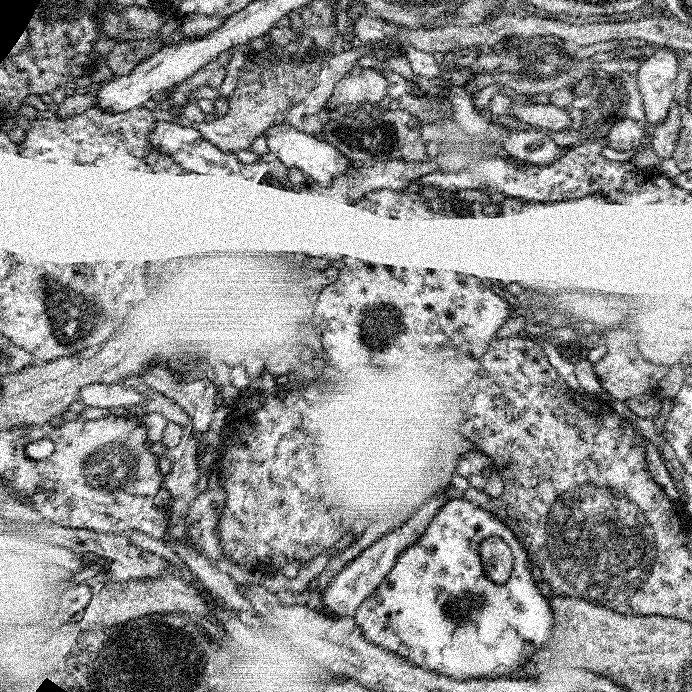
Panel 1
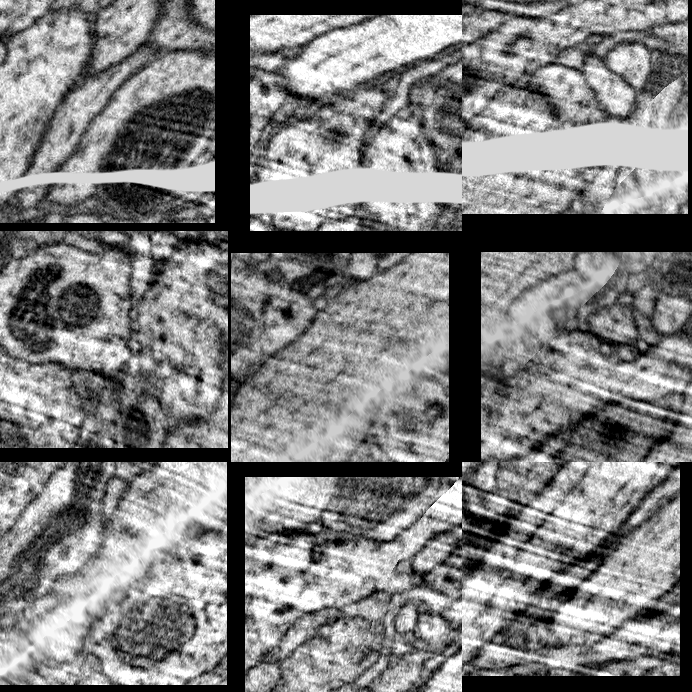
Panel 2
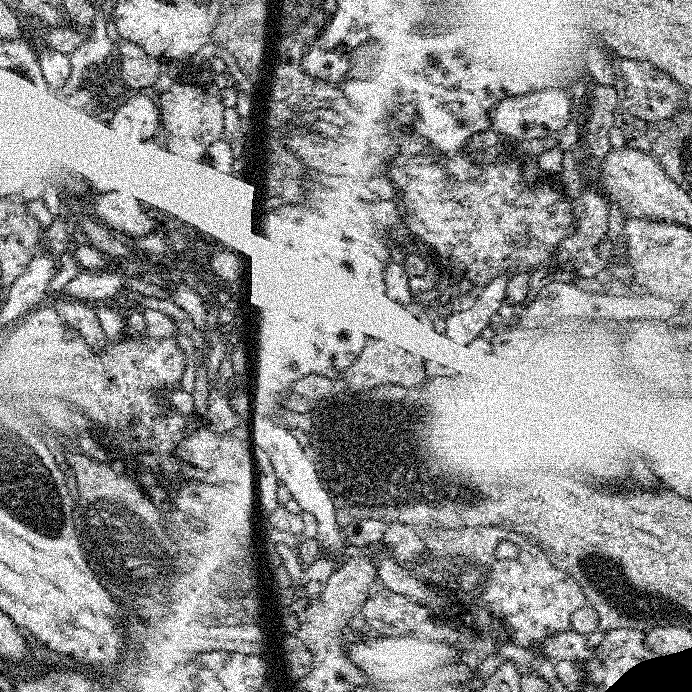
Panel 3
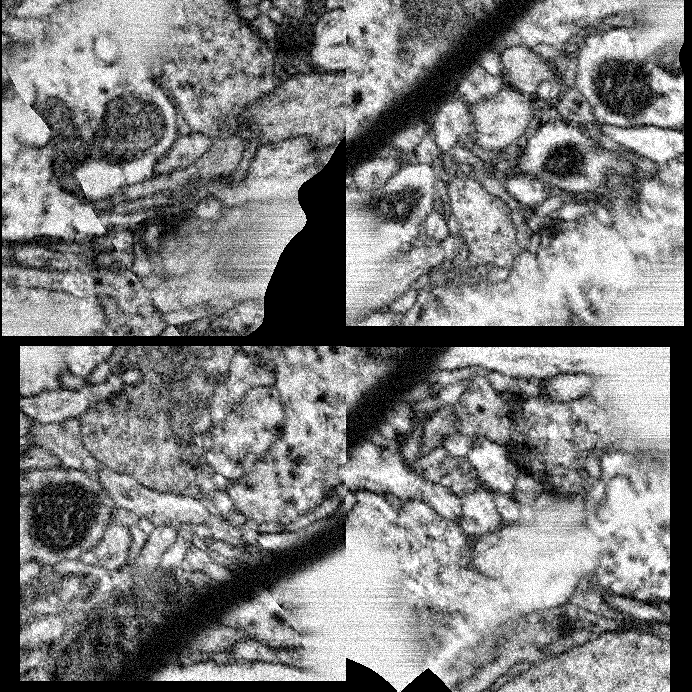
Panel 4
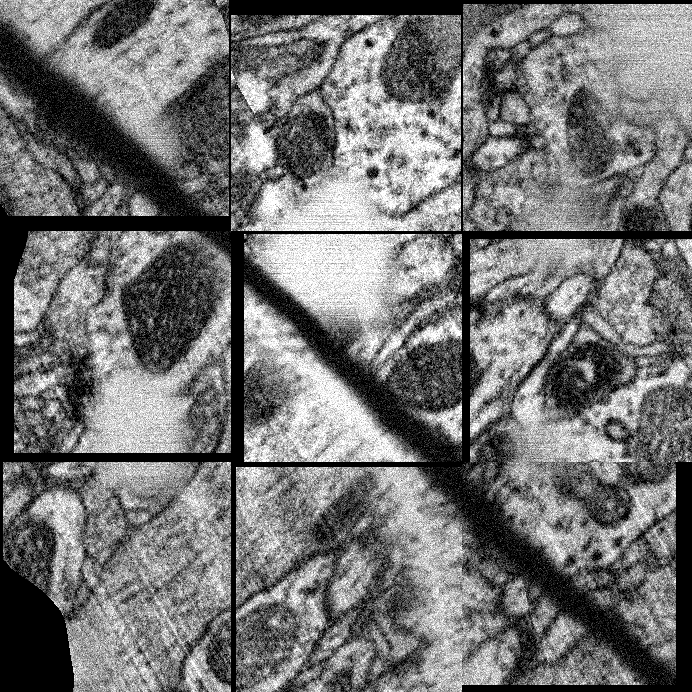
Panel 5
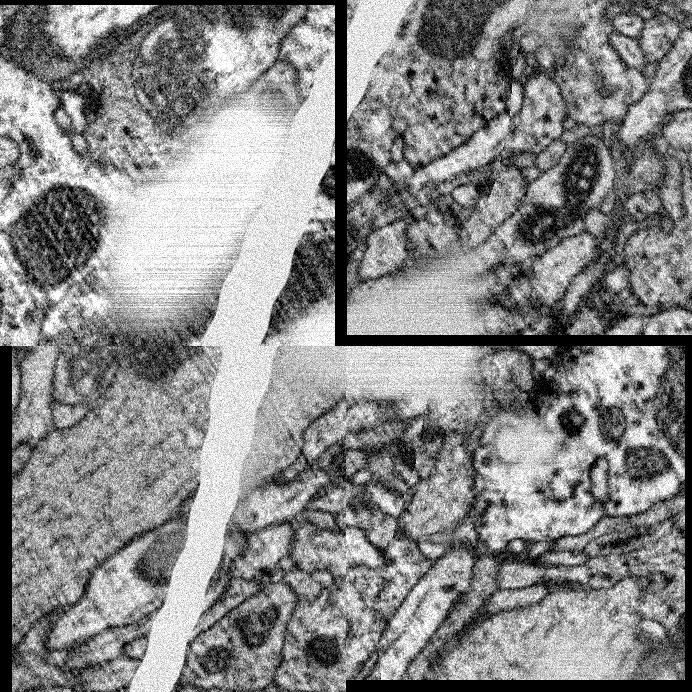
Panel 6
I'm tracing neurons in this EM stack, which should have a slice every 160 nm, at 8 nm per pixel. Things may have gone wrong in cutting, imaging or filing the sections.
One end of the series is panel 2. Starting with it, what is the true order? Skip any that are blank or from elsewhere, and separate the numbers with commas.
2, 5, 6, 4, 3, 1

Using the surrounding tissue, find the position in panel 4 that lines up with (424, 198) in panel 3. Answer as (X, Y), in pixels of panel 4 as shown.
(582, 409)

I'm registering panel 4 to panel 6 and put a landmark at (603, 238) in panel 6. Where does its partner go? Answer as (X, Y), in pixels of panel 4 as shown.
(414, 275)

